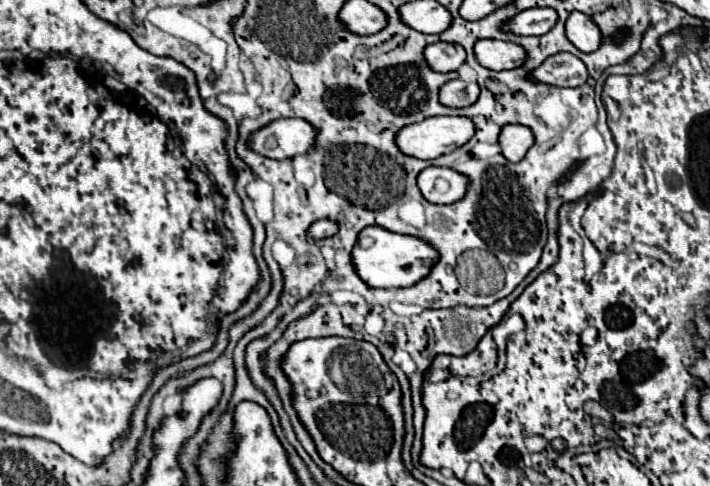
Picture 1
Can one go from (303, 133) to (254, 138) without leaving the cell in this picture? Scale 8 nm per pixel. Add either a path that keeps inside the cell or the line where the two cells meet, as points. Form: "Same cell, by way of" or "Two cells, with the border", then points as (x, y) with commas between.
Same cell, by way of (279, 130)

